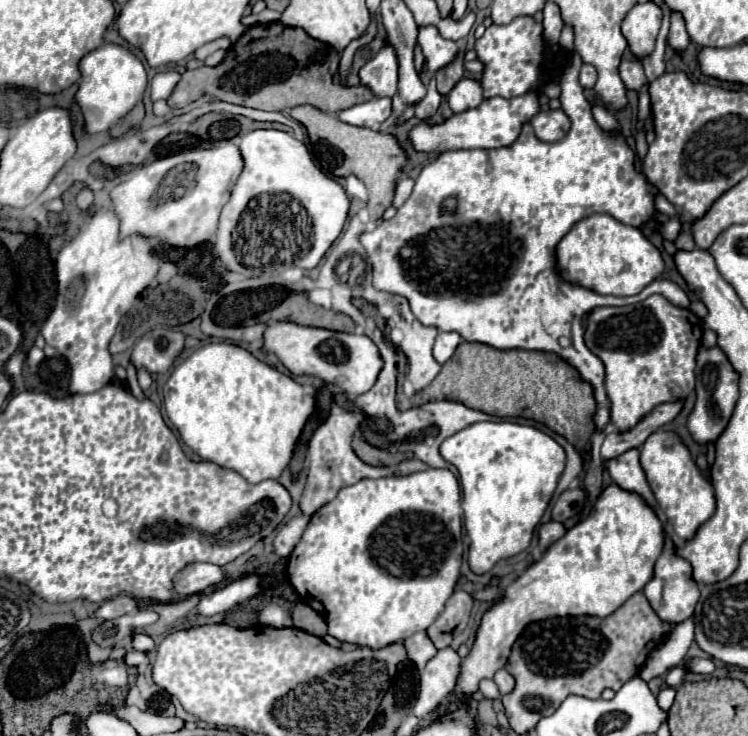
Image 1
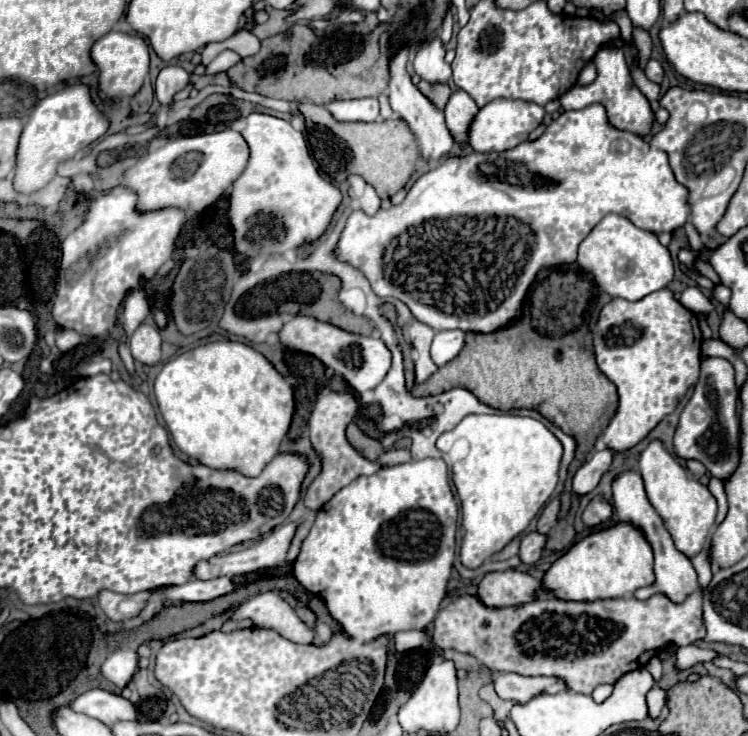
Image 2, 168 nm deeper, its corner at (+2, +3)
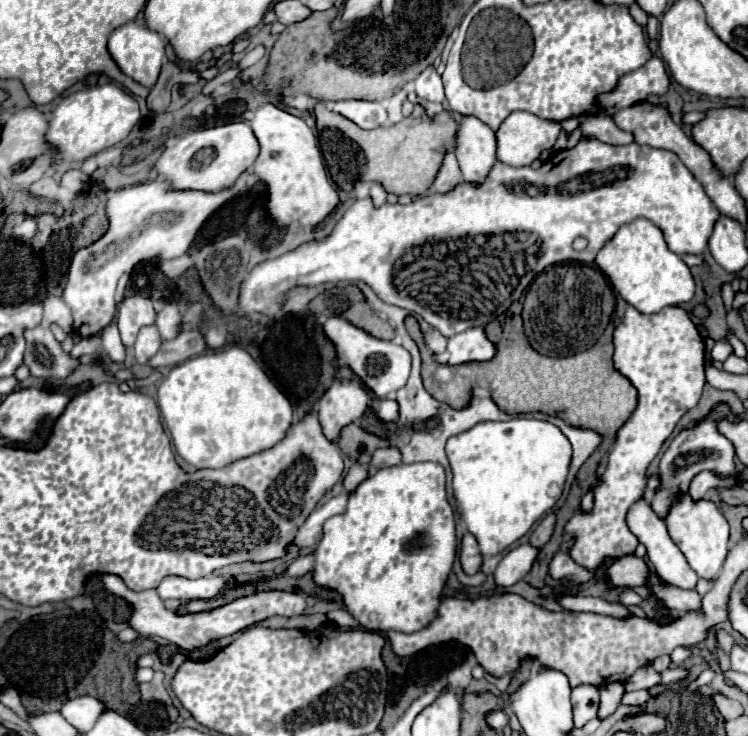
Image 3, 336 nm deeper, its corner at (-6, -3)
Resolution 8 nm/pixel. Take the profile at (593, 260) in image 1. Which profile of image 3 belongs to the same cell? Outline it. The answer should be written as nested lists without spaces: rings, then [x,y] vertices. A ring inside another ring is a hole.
[[[645,218],[621,226],[613,240],[597,254],[595,264],[607,274],[621,298],[643,314],[655,314],[665,306],[681,306],[695,294],[695,280],[689,266],[669,250],[663,232]]]

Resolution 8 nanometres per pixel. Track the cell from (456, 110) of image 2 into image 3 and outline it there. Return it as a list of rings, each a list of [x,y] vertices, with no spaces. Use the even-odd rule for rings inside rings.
[[[467,116],[459,122],[459,136],[455,142],[455,156],[463,180],[469,184],[481,184],[497,162],[495,132],[491,132],[481,120]]]

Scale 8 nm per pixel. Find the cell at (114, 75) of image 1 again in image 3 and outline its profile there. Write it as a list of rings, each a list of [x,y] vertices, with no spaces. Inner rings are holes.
[[[127,22],[119,28],[113,30],[113,34],[109,36],[109,52],[113,56],[113,60],[119,64],[121,72],[125,72],[127,76],[131,76],[133,80],[137,80],[139,84],[151,88],[157,78],[159,78],[159,70],[163,64],[163,56],[165,56],[165,46],[167,46],[167,38],[161,36],[159,32],[149,30],[143,24],[137,22]]]

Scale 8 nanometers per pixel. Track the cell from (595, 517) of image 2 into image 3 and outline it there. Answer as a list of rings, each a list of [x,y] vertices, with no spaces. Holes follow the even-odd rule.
[[[627,306],[621,324],[615,328],[613,344],[615,368],[639,390],[639,404],[617,432],[617,440],[609,452],[607,470],[599,476],[599,484],[591,488],[591,512],[577,508],[565,526],[565,540],[573,540],[569,556],[587,570],[601,568],[609,558],[635,554],[639,540],[627,528],[627,512],[637,500],[645,498],[647,468],[651,460],[659,454],[679,418],[687,410],[695,408],[705,384],[705,342],[689,314],[679,306],[663,308],[661,312],[649,316],[641,314],[633,306]]]

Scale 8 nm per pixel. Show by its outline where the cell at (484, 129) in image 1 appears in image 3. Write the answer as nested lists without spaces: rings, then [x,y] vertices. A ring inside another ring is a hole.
[[[513,112],[511,116],[507,116],[497,132],[497,158],[509,166],[531,166],[543,150],[553,148],[559,132],[561,124],[555,124],[551,120],[539,120],[537,116],[531,116],[531,112]]]

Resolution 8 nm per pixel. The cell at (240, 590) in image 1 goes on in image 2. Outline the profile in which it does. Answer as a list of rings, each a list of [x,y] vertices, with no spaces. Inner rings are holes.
[[[197,578],[189,580],[183,586],[169,586],[169,588],[159,588],[157,592],[163,598],[169,598],[173,602],[209,602],[219,596],[225,596],[235,590],[235,584],[231,578],[215,578],[207,582],[199,582]]]

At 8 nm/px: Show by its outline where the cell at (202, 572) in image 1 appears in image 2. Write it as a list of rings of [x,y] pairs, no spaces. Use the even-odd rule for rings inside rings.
[[[283,524],[275,528],[265,540],[251,544],[245,550],[229,552],[223,556],[213,556],[201,560],[193,568],[193,576],[199,580],[213,580],[221,576],[241,576],[261,568],[273,568],[285,564],[285,554],[289,550],[289,542],[295,534],[297,524]]]

